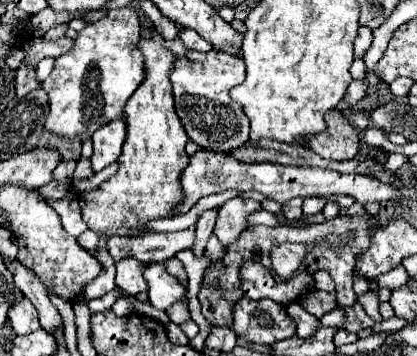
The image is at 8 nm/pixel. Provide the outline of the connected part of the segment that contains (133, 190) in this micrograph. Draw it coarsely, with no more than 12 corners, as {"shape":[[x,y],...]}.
{"shape":[[154,28],[124,106],[120,168],[80,198],[98,236],[140,236],[184,202],[174,56]]}

